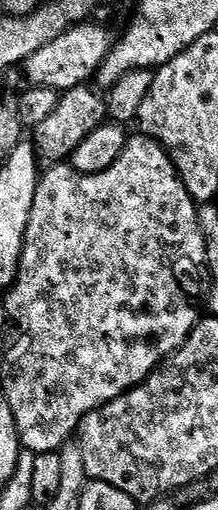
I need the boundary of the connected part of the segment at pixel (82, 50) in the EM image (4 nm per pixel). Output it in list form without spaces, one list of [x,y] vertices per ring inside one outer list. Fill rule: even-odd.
[[[89,21],[80,23],[74,29],[62,33],[50,45],[38,49],[34,57],[30,57],[22,64],[22,72],[33,87],[45,87],[57,93],[63,93],[75,87],[85,86],[95,76],[96,71],[106,61],[114,42],[114,35],[111,35],[107,26]]]

